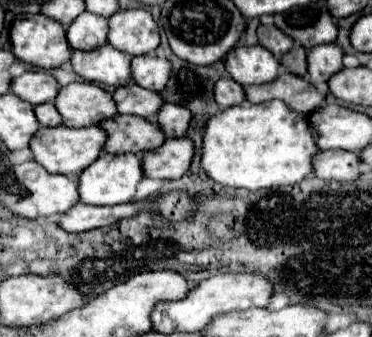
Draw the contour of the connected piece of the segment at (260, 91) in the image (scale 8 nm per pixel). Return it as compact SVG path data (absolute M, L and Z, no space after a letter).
M282 72L272 84L260 84L260 86L248 86L246 88L246 100L252 104L268 102L274 98L284 100L288 106L296 108L296 112L310 114L316 108L320 108L324 94L318 92L302 76L296 76L290 72Z

